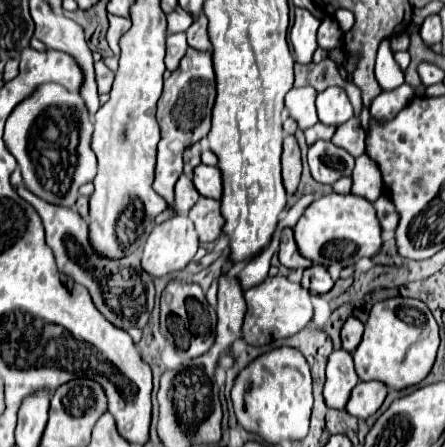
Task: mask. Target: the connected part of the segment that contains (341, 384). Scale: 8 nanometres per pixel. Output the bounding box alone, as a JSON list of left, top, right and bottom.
[323,350,359,408]

